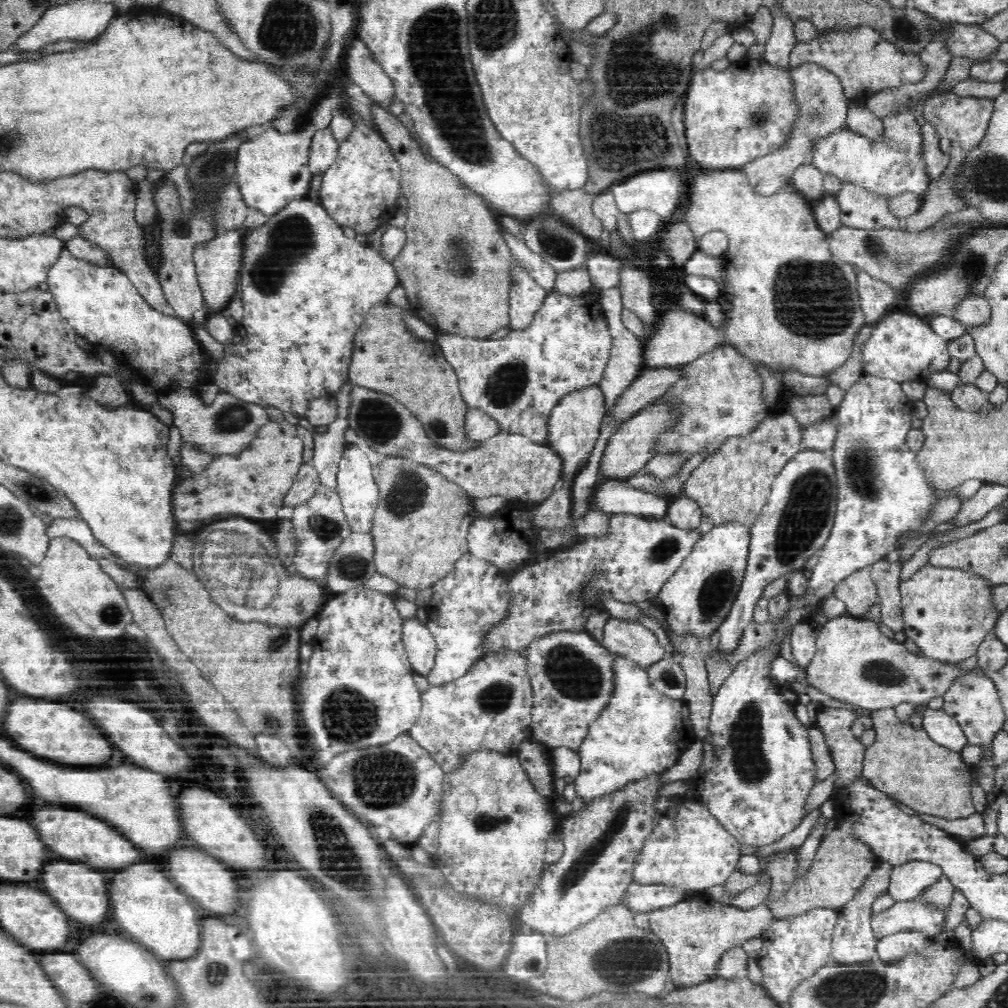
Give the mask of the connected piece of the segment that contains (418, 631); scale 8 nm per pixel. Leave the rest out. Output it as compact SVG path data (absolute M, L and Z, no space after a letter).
M417 618L403 620L404 648L413 672L427 676L435 666L437 646L425 623Z

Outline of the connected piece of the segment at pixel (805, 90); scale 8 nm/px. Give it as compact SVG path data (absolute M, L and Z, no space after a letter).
M811 63L792 69L794 81L794 99L798 105L796 124L792 128L791 137L784 142L784 150L776 150L772 158L760 157L760 162L752 161L752 166L740 166L746 175L749 186L762 196L770 196L780 191L785 183L790 183L793 172L803 164L813 164L813 139L824 138L832 132L847 128L847 112L850 100L844 94L844 87L832 72L822 66Z

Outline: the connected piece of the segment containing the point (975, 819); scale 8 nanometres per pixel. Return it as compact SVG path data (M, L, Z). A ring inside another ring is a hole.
M974 812L966 818L954 818L948 820L938 816L930 816L929 814L919 814L920 819L928 824L936 826L936 828L947 832L949 835L959 836L963 841L974 839L976 837L986 835L986 829L982 812Z

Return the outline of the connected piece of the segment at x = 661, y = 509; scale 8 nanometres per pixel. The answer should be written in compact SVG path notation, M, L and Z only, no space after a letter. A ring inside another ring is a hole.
M626 481L600 482L590 509L610 514L632 514L654 520L666 519L670 498L630 487Z

